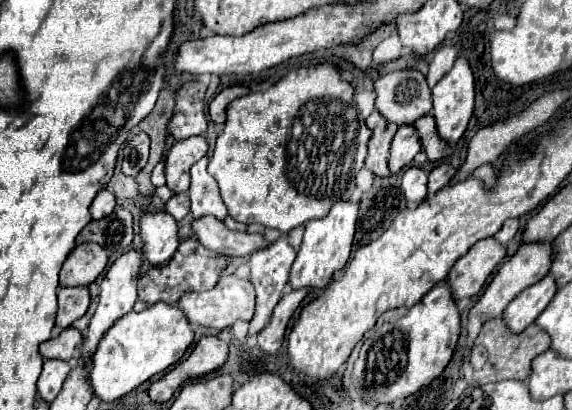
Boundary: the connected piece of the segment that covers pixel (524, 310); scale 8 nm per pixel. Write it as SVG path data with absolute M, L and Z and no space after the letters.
M550 274L544 276L540 282L536 282L534 286L528 286L524 292L520 292L502 314L506 328L512 334L520 334L548 306L554 292L556 292L556 286L554 286L554 278Z

